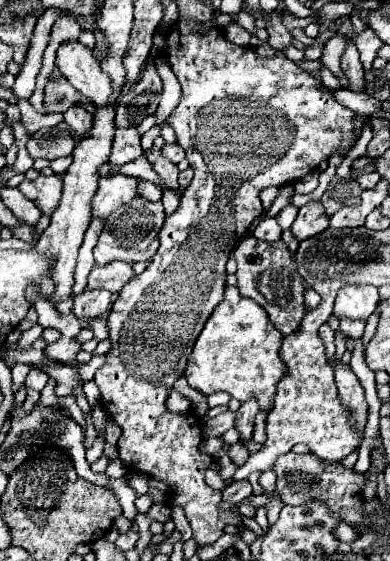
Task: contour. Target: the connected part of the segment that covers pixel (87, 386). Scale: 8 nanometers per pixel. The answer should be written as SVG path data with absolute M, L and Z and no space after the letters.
M94 380L84 383L83 391L92 408L100 402L100 392Z

